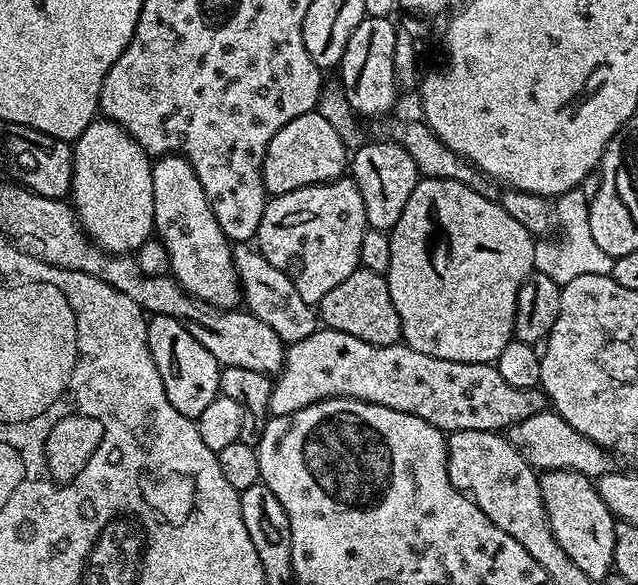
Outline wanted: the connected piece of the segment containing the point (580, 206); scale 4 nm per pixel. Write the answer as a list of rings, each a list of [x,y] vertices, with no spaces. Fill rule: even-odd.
[[[580,188],[568,190],[555,199],[558,233],[551,240],[537,241],[534,248],[535,273],[550,276],[550,280],[557,282],[561,288],[570,280],[578,280],[578,276],[611,275],[612,272],[614,260],[606,252],[602,252],[602,248],[598,248],[594,235],[590,233],[590,198],[582,191]]]

